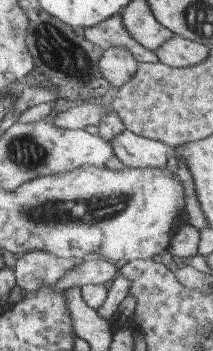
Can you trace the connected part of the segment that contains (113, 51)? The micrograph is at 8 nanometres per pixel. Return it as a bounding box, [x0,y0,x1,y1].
[99,45,139,90]

